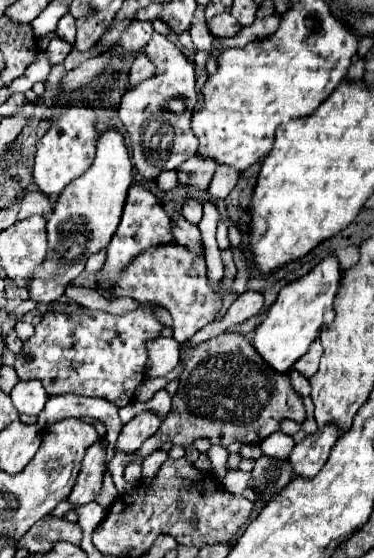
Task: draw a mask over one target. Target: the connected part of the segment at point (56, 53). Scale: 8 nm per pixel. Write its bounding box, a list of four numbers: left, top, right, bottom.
[45,38,71,66]

